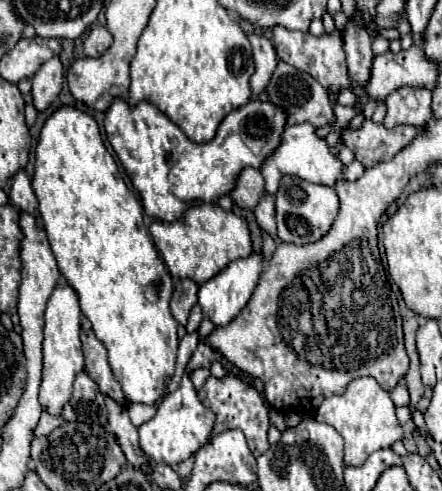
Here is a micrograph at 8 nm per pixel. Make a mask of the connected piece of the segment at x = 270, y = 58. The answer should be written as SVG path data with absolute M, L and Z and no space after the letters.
M250 34L250 44L254 50L254 66L256 66L256 70L250 78L250 90L254 96L258 96L266 88L266 84L278 64L278 56L274 52L272 42L260 34Z

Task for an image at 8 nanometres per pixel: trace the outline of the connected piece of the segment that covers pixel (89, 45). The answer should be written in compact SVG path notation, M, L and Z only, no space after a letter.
M94 26L88 34L88 38L84 40L84 54L90 58L96 58L96 56L104 54L104 50L108 50L110 44L112 44L112 36L108 34L108 28Z

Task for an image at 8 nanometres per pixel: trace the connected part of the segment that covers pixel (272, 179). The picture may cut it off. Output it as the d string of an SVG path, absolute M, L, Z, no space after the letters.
M310 122L288 126L286 132L284 132L284 138L282 138L282 144L278 146L276 154L272 158L268 158L264 162L264 166L260 168L260 172L262 172L264 180L266 180L266 192L268 194L276 194L278 182L280 182L280 178L284 174L298 176L302 180L322 184L322 186L334 186L342 178L342 170L344 170L344 164L332 152L332 148L328 146L326 138L316 134L316 128Z

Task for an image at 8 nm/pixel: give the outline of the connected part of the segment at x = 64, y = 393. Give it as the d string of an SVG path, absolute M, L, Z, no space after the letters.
M72 286L56 288L46 304L46 324L44 324L44 344L42 344L42 382L38 400L44 412L52 416L62 416L64 404L72 398L72 382L78 372L84 370L82 342L80 342L80 306Z

